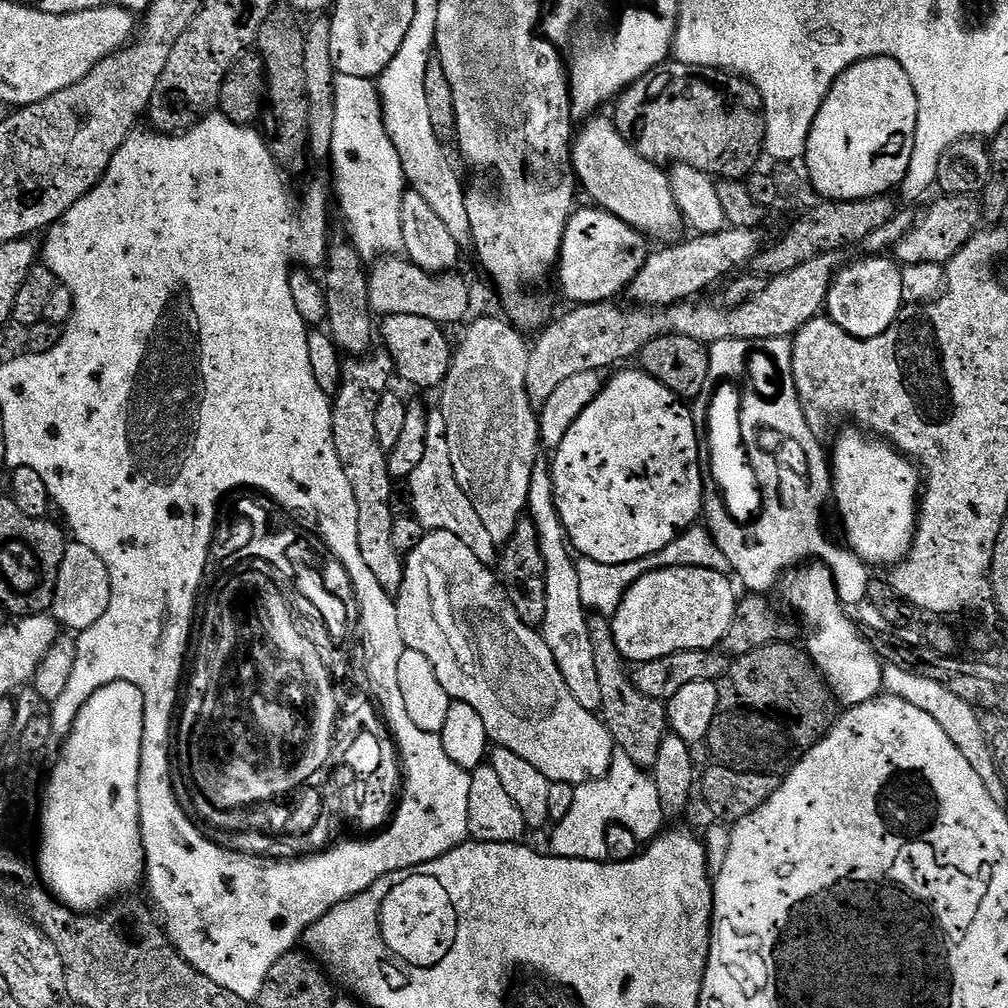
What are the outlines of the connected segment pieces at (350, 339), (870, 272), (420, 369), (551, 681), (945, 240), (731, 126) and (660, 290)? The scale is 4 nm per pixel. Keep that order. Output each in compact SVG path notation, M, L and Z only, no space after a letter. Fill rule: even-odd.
M351 242L333 243L328 249L328 257L322 265L322 287L326 298L326 332L332 337L341 353L349 357L363 357L374 348L374 313L368 300L368 278L365 257L359 256Z
M886 256L863 258L850 266L841 267L836 273L825 304L829 319L859 340L884 334L903 311L906 302L902 290L901 265Z
M411 314L384 316L378 324L379 339L380 336L384 339L382 348L393 359L395 375L416 388L436 390L443 385L454 355L454 344L448 341L444 332L447 331L430 319Z
M428 532L404 560L404 587L398 593L398 600L402 605L398 613L405 645L426 654L426 658L430 658L430 662L434 665L434 674L438 676L438 682L442 682L442 690L446 690L446 694L453 702L470 706L482 717L482 726L486 726L486 734L495 747L514 750L514 754L526 758L526 762L530 762L530 766L535 766L541 774L546 774L546 778L552 783L588 784L608 773L612 755L618 750L610 730L597 713L586 711L574 699L574 694L570 694L570 689L566 687L566 682L562 679L562 670L558 670L558 666L554 662L554 654L550 654L550 646L546 646L543 635L537 629L529 628L528 625L521 622L518 614L512 609L511 602L504 595L495 571L489 565L483 564L474 555L474 550L470 550L470 546L466 546L466 542L454 538L454 534L449 532Z
M949 196L939 197L928 208L924 217L915 221L914 227L907 236L903 236L896 243L894 256L901 265L909 264L939 264L947 265L949 260L962 250L967 240L978 231L982 224L982 208L979 203L975 204L972 196Z
M665 62L624 89L614 107L614 123L622 138L653 164L685 164L720 180L744 180L762 157L764 99L742 76Z
M728 226L715 236L696 234L691 237L693 240L688 240L685 244L676 242L671 246L661 247L664 249L661 252L653 251L642 270L638 270L638 274L626 289L627 295L632 295L637 305L646 308L662 308L665 304L679 304L681 300L699 297L699 292L704 292L711 284L718 283L723 276L731 277L737 270L751 265L756 254L763 252L766 247L762 233L760 228Z

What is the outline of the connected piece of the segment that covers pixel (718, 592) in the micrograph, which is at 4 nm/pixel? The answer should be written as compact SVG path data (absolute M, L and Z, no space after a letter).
M655 568L653 572L648 572L642 578L638 578L638 582L634 582L626 590L626 594L622 598L622 602L618 606L616 615L611 617L612 637L616 643L616 648L624 656L625 661L635 662L636 664L645 664L654 658L666 658L666 654L674 654L682 650L702 650L703 648L712 650L721 643L724 635L730 630L731 624L734 622L736 607L738 603L738 595L732 589L733 581L722 572L715 572L709 568Z

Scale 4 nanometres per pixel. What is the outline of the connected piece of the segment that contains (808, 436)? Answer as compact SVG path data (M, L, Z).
M800 432L800 440L804 440L804 446L798 450L802 462L797 463L795 467L798 472L806 470L806 474L799 474L804 480L772 480L772 474L776 472L774 461L777 457L757 446L747 449L748 461L752 464L757 482L763 489L764 508L756 520L756 529L747 533L737 528L724 516L716 498L705 499L702 516L703 519L704 516L708 519L706 527L711 532L718 550L726 554L729 569L733 573L736 571L735 579L740 579L748 587L749 593L769 593L768 590L778 584L789 570L805 562L819 562L830 570L841 604L863 605L868 598L869 565L859 560L851 548L839 548L824 534L824 499L833 495L834 485L829 457L812 460L812 456L805 456L808 453L808 440L812 440L814 435L815 432Z

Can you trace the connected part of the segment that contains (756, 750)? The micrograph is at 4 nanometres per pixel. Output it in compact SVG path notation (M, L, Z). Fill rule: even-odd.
M777 642L735 657L724 677L716 681L718 710L714 710L706 747L720 759L717 761L723 767L767 776L787 774L836 723L838 704L827 682L807 651L795 646L792 642Z

